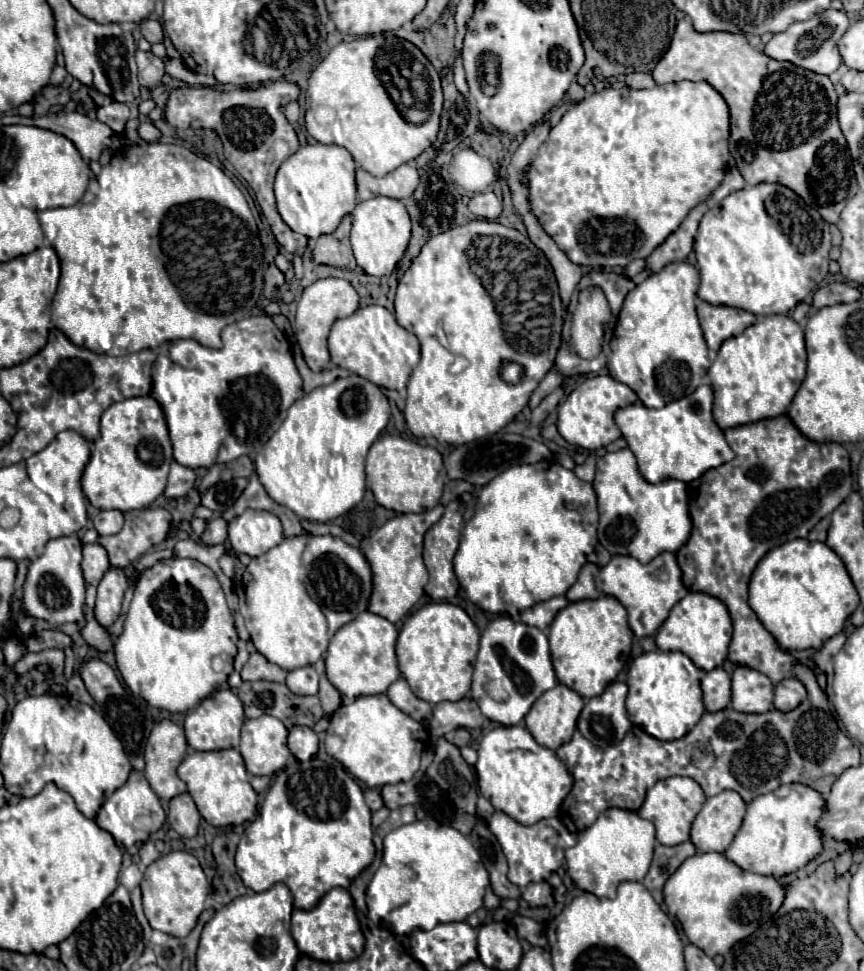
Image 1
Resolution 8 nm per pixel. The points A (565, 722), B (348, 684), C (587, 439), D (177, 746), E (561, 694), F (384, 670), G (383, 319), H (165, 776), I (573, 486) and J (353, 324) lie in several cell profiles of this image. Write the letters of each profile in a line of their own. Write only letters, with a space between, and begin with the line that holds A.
A E
B F
C
D H
G J
I

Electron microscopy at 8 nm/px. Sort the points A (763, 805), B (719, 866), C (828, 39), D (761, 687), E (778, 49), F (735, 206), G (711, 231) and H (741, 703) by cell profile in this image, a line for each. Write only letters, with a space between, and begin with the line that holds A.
A
B
C E
D H
F G

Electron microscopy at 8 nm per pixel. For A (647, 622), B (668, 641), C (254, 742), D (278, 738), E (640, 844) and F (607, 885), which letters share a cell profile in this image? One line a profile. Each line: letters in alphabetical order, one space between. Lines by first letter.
A
B
C D
E F

